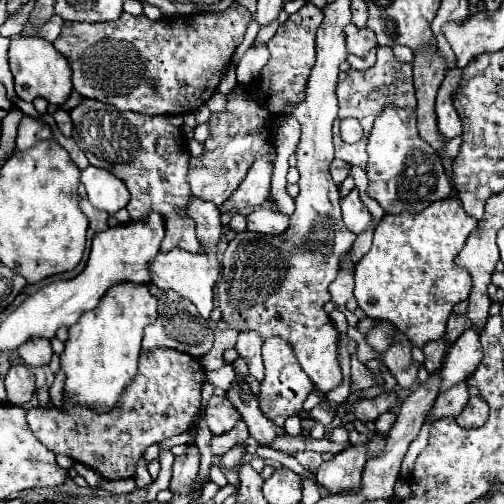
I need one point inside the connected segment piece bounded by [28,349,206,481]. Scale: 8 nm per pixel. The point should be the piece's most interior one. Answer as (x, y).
(164, 400)

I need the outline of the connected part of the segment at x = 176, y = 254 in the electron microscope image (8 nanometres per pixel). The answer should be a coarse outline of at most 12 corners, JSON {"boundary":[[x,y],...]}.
{"boundary":[[184,249],[158,253],[152,283],[214,309],[220,263]]}

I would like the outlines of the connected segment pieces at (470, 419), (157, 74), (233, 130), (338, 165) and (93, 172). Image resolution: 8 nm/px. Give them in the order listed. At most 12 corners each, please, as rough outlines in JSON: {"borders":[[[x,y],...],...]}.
{"borders":[[[470,397],[456,417],[460,427],[480,427],[488,419],[488,403]],[[122,13],[64,23],[74,91],[184,115],[214,95],[250,19]],[[304,5],[268,43],[254,85],[210,115],[190,159],[194,197],[222,205],[272,123],[304,99],[322,9]],[[334,159],[330,165],[334,183],[340,183],[348,177],[350,165]],[[90,165],[82,183],[90,203],[110,215],[130,201],[126,185]]]}

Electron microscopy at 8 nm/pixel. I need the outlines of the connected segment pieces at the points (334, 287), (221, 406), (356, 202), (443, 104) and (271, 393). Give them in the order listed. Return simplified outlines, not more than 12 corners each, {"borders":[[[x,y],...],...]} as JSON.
{"borders":[[[342,271],[330,285],[332,301],[344,305],[352,297],[354,277]],[[212,395],[204,421],[214,435],[228,433],[240,413],[228,397]],[[356,189],[340,201],[344,225],[354,235],[372,225]],[[464,69],[444,77],[436,97],[438,129],[446,139],[462,135],[452,103]],[[266,339],[258,403],[282,427],[302,411],[314,383],[292,345]]]}

